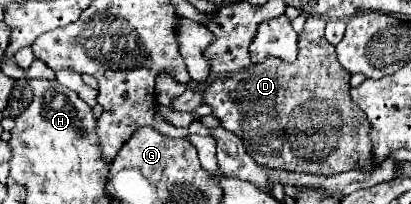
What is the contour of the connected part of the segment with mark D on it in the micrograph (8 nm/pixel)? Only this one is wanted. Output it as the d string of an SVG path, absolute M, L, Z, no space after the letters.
M307 17L305 29L299 33L299 55L297 55L295 63L283 63L283 61L279 61L279 57L269 57L263 63L253 63L245 71L237 71L233 77L215 79L205 89L199 89L205 105L209 105L213 109L213 115L219 119L221 127L225 127L231 133L235 133L243 141L245 151L263 167L285 169L285 171L303 171L303 173L315 173L315 175L337 175L341 171L351 171L351 169L367 169L367 171L373 169L373 165L371 165L371 139L369 139L367 115L359 109L359 105L355 105L351 101L351 97L349 97L349 73L339 65L335 47L325 39L323 29L325 29L325 19L323 17Z

